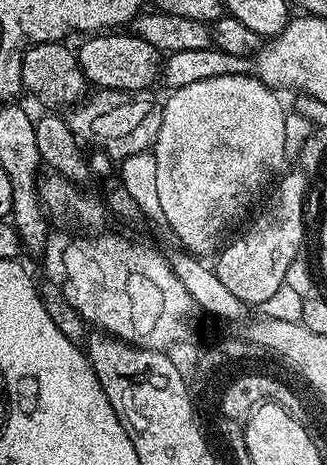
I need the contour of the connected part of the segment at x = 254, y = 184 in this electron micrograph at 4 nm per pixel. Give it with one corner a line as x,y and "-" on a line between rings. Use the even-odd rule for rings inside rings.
253,74
206,78
203,82
193,83
192,86
172,89
168,95
169,97
164,97
163,100
163,126
159,126
159,138
153,143
151,149
155,158
155,183
157,183
159,193
161,215
164,223
169,223
170,230
181,239
179,244
182,249
198,258
205,258
208,252
214,251
213,253
216,253
222,247
223,241
221,239
228,234
229,227
252,206
253,199
265,187
268,189
274,183
275,178
282,175
283,169
287,164
284,154
284,120
287,108
286,105
285,107
281,105
281,100
277,97
280,95

